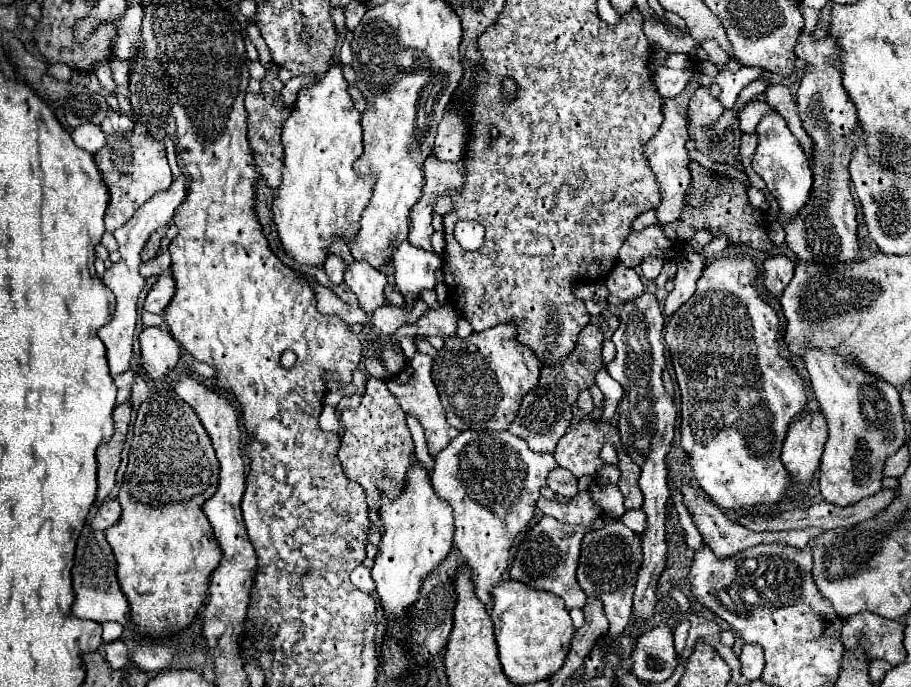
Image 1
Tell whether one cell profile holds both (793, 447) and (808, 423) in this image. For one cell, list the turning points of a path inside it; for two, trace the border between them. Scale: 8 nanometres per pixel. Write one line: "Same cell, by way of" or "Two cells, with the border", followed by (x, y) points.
Same cell, by way of (796, 433)

